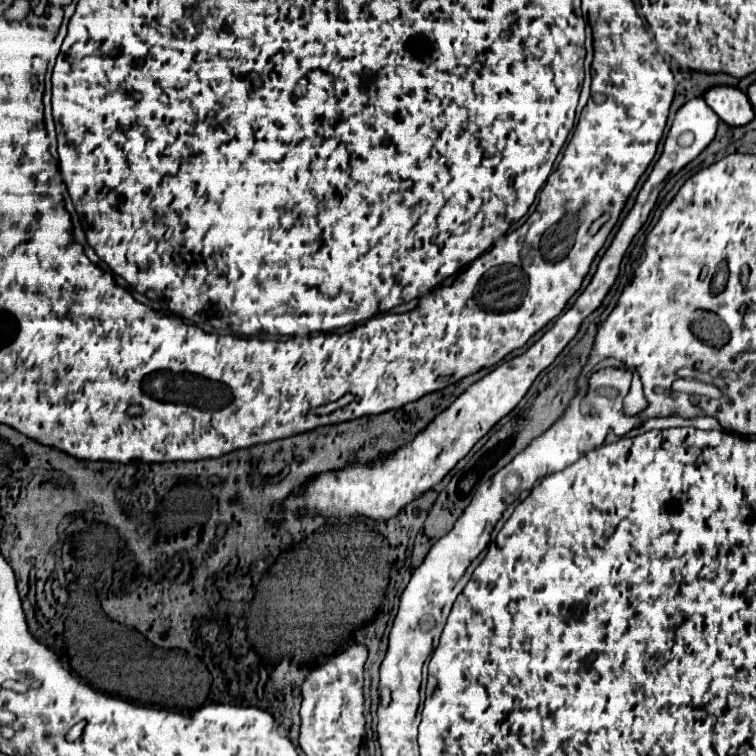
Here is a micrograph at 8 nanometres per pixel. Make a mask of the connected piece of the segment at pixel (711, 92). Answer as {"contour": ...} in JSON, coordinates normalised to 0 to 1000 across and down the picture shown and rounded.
{"contour":[[[942,115],[931,123],[931,134],[966,168],[981,168],[997,157],[987,123],[974,115]]]}

